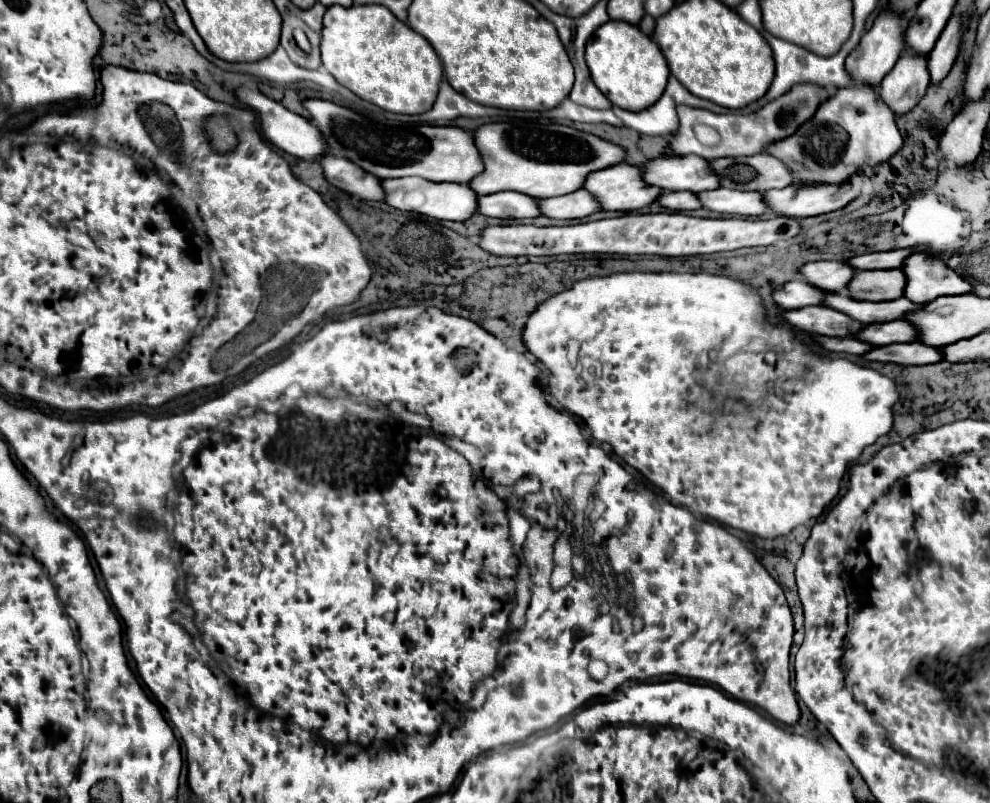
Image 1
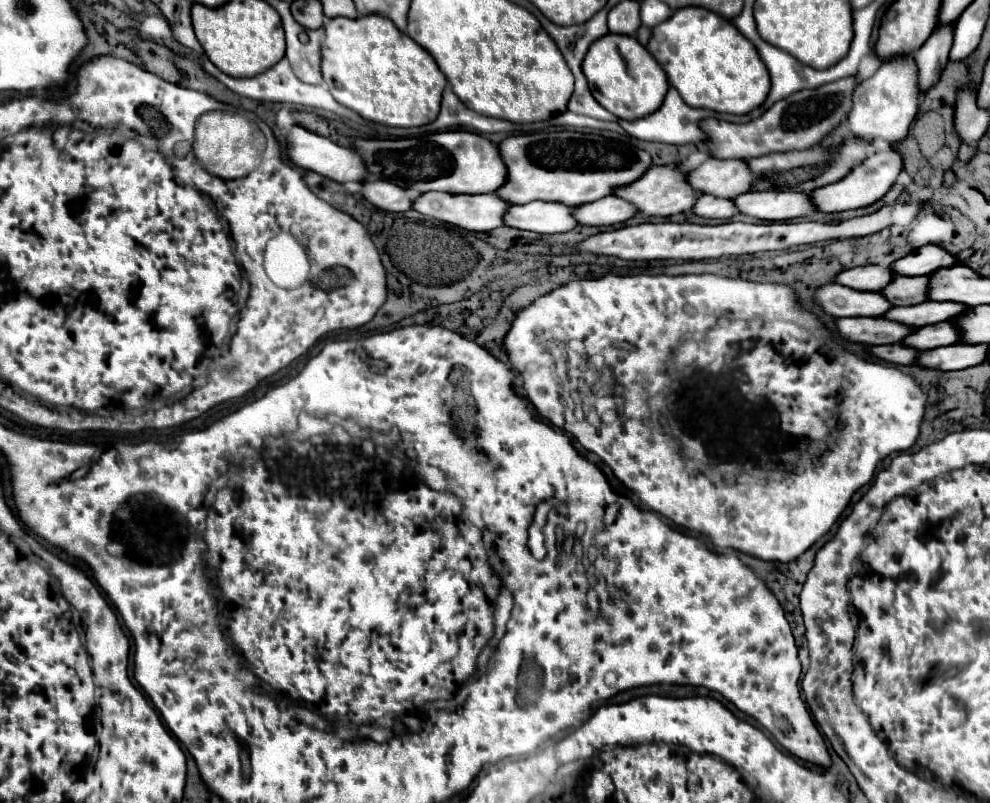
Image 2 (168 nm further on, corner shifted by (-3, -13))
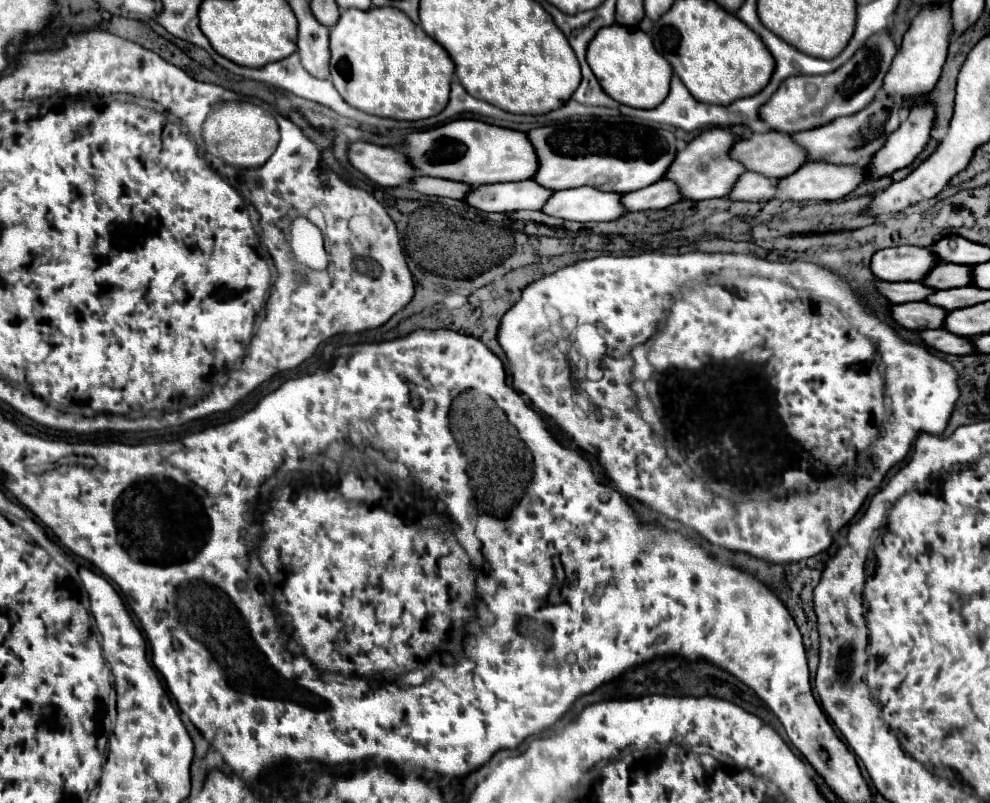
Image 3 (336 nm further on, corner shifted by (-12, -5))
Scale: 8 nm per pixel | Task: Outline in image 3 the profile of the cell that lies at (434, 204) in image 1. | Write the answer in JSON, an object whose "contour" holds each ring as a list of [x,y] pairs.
{"contour":[[[520,180],[508,184],[486,184],[472,188],[464,202],[480,212],[516,212],[516,210],[540,210],[540,204],[548,200],[552,192],[540,188],[534,180]]]}

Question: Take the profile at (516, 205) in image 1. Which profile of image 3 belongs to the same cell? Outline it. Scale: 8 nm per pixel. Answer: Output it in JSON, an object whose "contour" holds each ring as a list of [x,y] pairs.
{"contour":[[[574,188],[554,192],[542,206],[542,212],[574,222],[616,220],[624,214],[620,194],[600,192],[596,188]]]}

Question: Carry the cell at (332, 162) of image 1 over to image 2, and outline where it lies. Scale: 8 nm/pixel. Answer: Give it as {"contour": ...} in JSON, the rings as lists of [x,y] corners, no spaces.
{"contour":[[[367,180],[363,182],[361,194],[375,204],[381,210],[387,212],[405,212],[413,206],[413,196],[405,188],[399,188],[397,184],[383,182],[383,180]]]}

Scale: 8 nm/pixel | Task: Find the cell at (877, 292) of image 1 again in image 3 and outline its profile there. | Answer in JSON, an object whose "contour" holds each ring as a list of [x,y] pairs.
{"contour":[[[938,262],[920,282],[932,290],[948,290],[958,286],[968,286],[972,278],[972,268],[960,266],[960,264],[944,264]]]}

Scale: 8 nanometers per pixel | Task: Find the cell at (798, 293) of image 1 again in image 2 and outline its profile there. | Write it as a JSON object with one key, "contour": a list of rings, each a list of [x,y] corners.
{"contour":[[[827,284],[817,290],[817,304],[835,318],[885,316],[893,306],[881,292],[859,292],[843,284]]]}

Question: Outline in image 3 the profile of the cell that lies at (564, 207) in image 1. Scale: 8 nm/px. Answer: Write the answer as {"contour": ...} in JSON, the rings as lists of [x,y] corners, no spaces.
{"contour":[[[668,180],[654,182],[652,186],[640,188],[636,192],[628,192],[620,198],[626,212],[638,212],[638,210],[660,210],[680,200],[680,194],[676,192],[676,184]]]}

